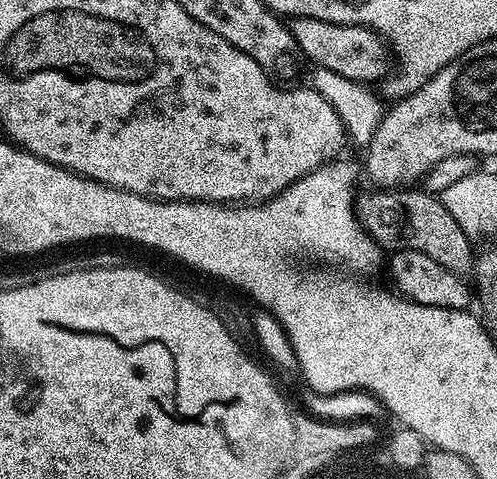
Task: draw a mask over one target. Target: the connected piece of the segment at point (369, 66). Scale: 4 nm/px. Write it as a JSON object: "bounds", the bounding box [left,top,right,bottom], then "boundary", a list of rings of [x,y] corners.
{"bounds":[289,16,392,84],"boundary":[[[305,16],[295,17],[293,21],[289,27],[298,41],[299,54],[307,63],[315,62],[319,70],[331,70],[348,81],[373,84],[391,69],[392,54],[387,43],[369,26],[341,26],[339,22],[322,22]]]}

